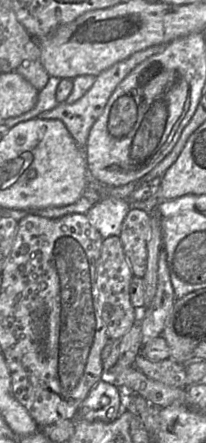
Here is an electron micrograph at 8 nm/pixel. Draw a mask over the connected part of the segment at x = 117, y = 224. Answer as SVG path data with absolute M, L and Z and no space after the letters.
M109 197L95 203L86 216L103 238L119 236L122 223L131 210L128 200Z

